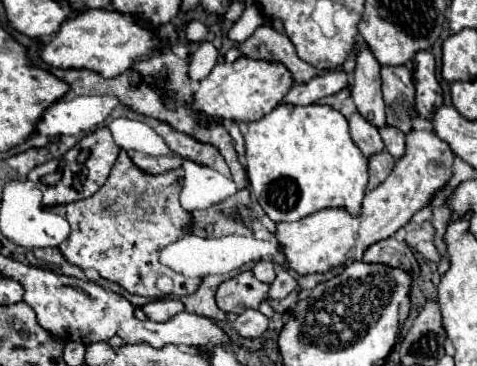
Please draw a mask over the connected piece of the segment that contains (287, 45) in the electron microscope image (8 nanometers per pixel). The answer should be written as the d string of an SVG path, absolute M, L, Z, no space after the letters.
M267 24L259 26L245 42L241 42L239 50L243 56L249 56L249 58L265 58L265 60L275 60L285 64L293 72L295 82L311 80L317 74L313 66L299 60L295 46L287 38L287 34L281 34Z

